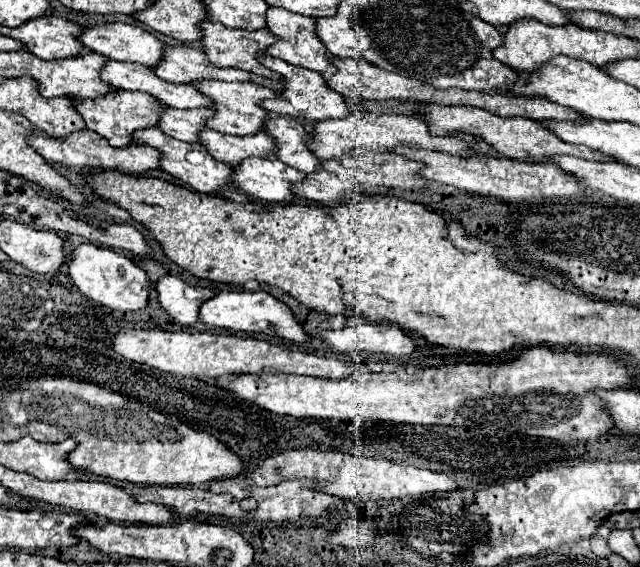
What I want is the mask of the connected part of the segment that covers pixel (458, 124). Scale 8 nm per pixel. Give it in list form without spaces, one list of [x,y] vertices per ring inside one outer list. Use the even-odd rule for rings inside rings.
[[[422,106],[420,108],[428,116],[428,126],[434,134],[448,134],[448,132],[468,132],[474,136],[484,138],[488,144],[496,148],[500,156],[506,156],[510,160],[520,160],[520,162],[550,162],[554,156],[576,156],[576,158],[586,158],[586,160],[596,160],[596,162],[608,162],[616,160],[606,154],[598,154],[596,150],[590,150],[588,146],[578,146],[570,142],[562,142],[552,130],[546,130],[544,124],[538,120],[528,120],[528,118],[502,118],[496,116],[488,110],[480,108],[470,108],[470,106]]]

